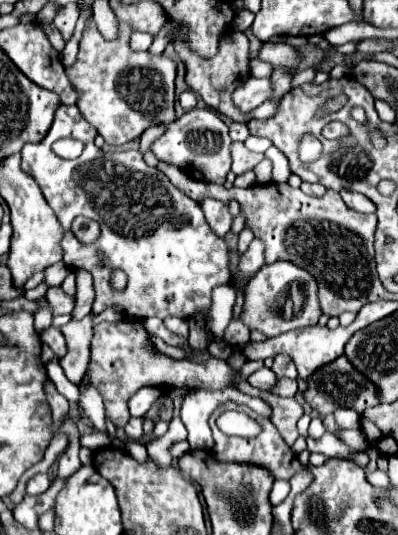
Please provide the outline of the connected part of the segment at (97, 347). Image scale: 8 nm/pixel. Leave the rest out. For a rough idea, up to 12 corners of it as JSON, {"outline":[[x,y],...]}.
{"outline":[[140,322],[94,326],[80,388],[94,386],[114,426],[142,386],[236,388],[238,370],[152,354]]}

